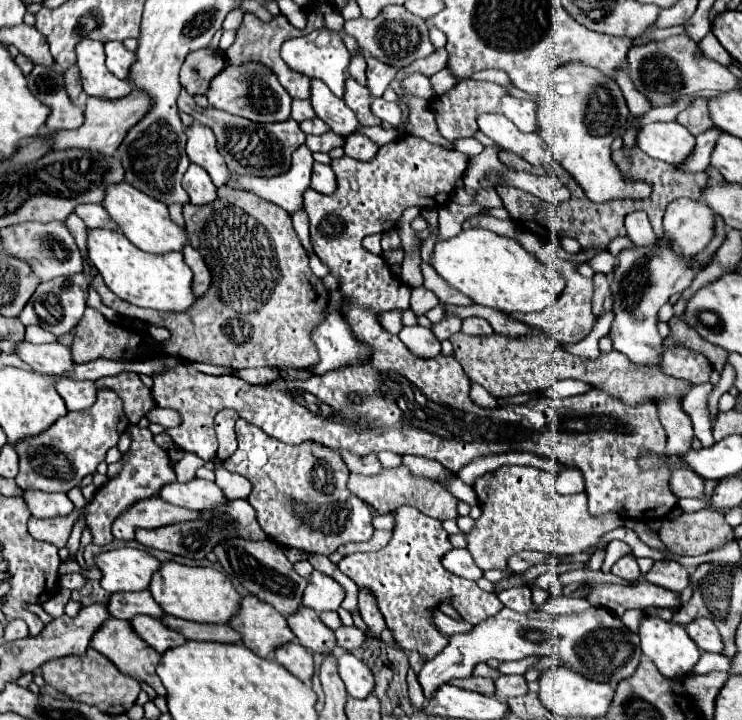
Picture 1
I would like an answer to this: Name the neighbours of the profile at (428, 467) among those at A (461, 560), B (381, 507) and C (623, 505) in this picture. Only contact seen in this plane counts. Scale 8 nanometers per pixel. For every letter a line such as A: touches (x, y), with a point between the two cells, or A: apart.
A: apart
B: touches (421, 476)
C: touches (429, 458)

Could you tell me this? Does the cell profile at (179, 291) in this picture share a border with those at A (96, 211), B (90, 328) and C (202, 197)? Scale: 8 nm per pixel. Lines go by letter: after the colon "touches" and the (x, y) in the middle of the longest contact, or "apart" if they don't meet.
A: touches (104, 229)
B: touches (140, 306)
C: apart

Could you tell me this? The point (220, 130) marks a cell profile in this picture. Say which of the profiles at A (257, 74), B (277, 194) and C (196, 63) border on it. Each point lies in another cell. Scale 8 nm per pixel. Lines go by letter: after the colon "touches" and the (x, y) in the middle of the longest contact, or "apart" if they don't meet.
A: touches (247, 118)
B: touches (278, 174)
C: touches (187, 90)

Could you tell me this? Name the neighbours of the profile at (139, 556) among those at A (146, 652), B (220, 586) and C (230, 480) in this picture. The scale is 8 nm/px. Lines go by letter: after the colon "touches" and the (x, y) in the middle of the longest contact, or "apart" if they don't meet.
A: apart
B: touches (153, 575)
C: apart

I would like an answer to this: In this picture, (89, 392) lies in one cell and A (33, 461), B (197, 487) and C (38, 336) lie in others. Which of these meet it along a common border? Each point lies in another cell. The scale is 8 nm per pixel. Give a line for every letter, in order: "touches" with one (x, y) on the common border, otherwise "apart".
A: touches (86, 408)
B: apart
C: apart

